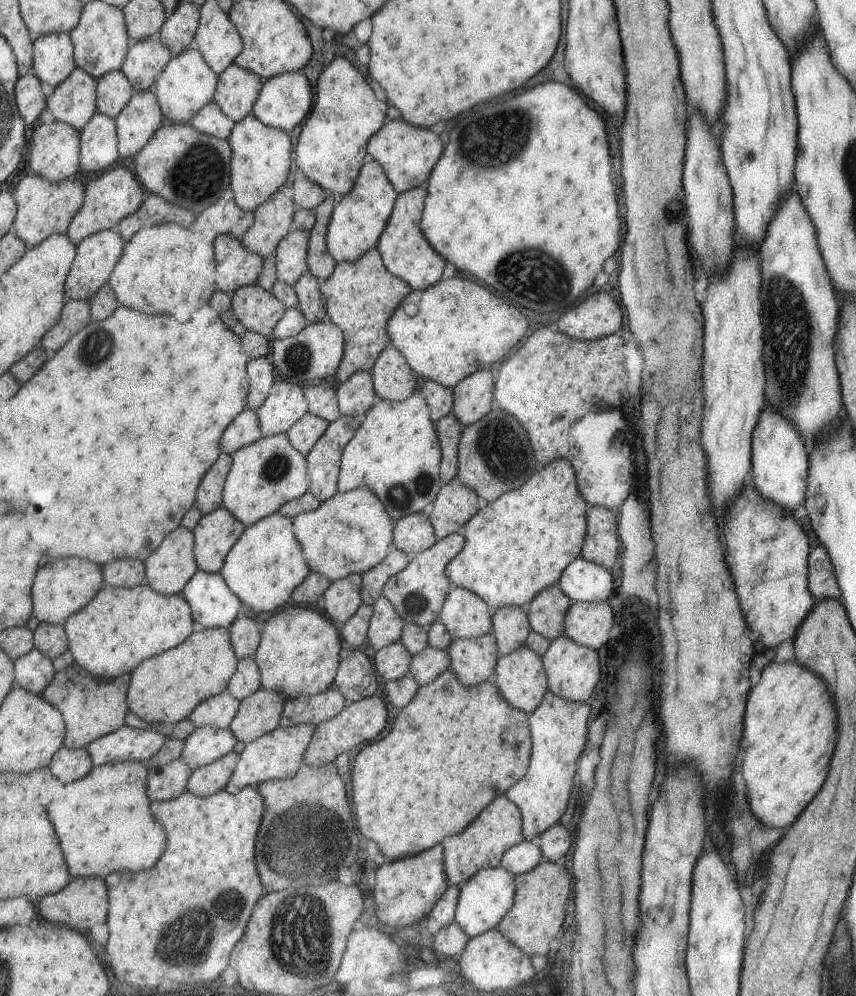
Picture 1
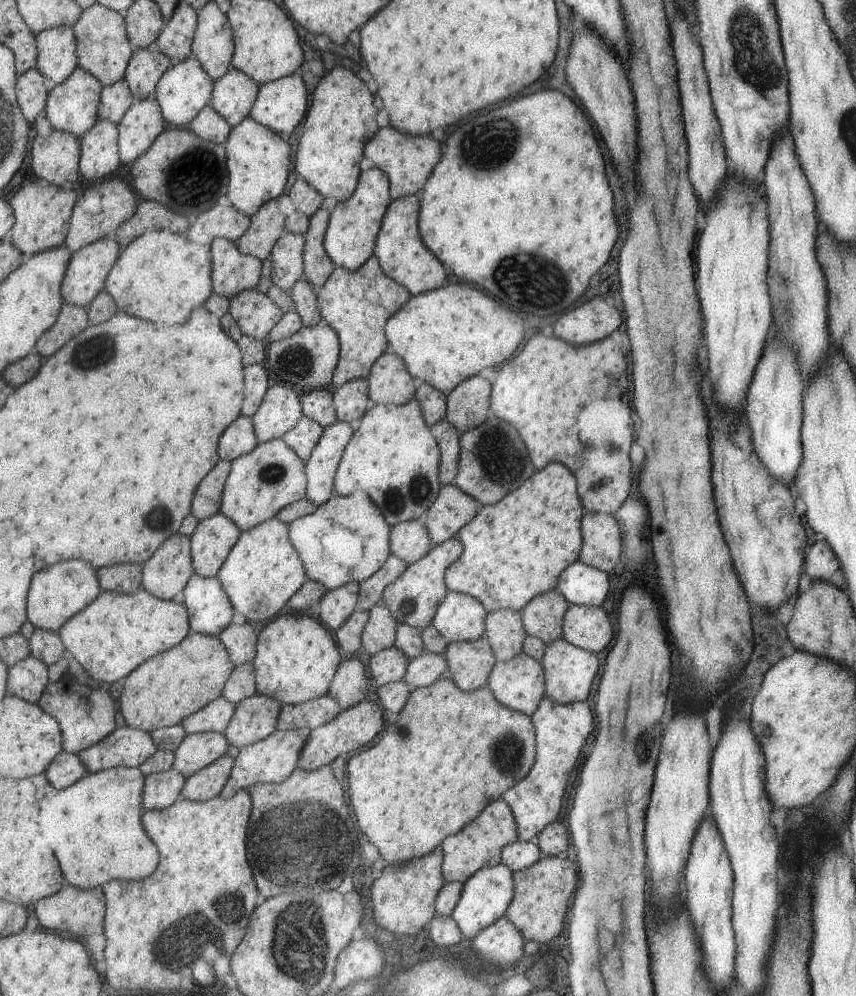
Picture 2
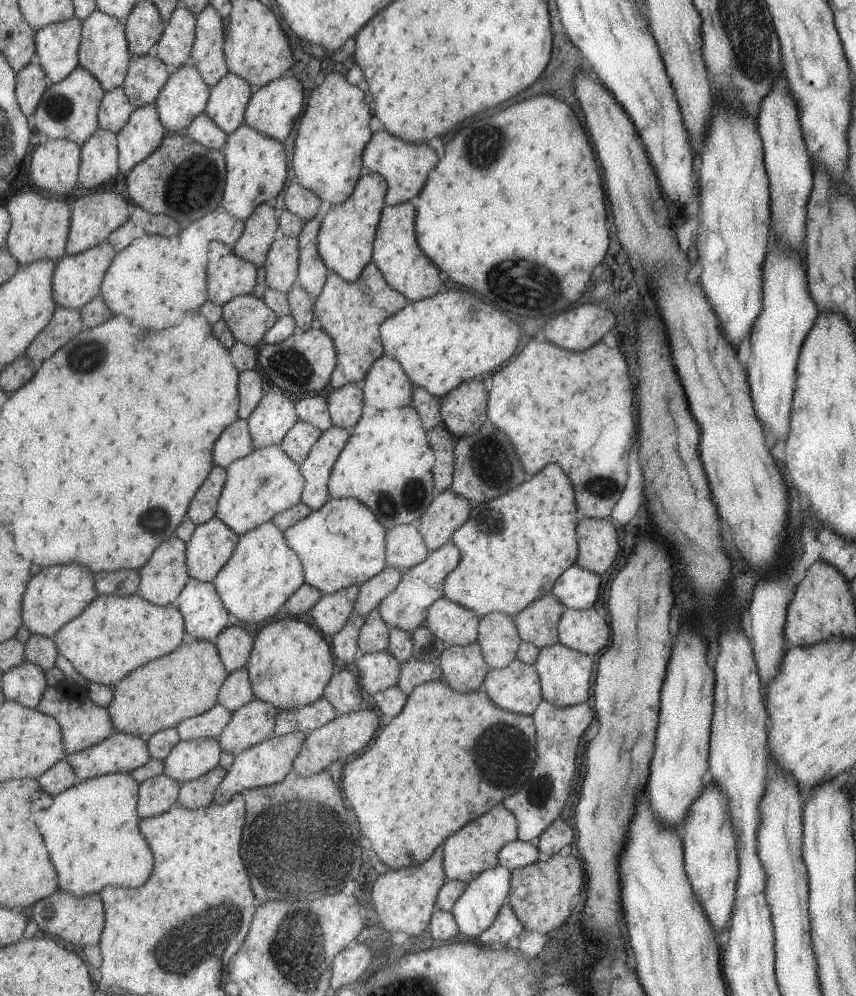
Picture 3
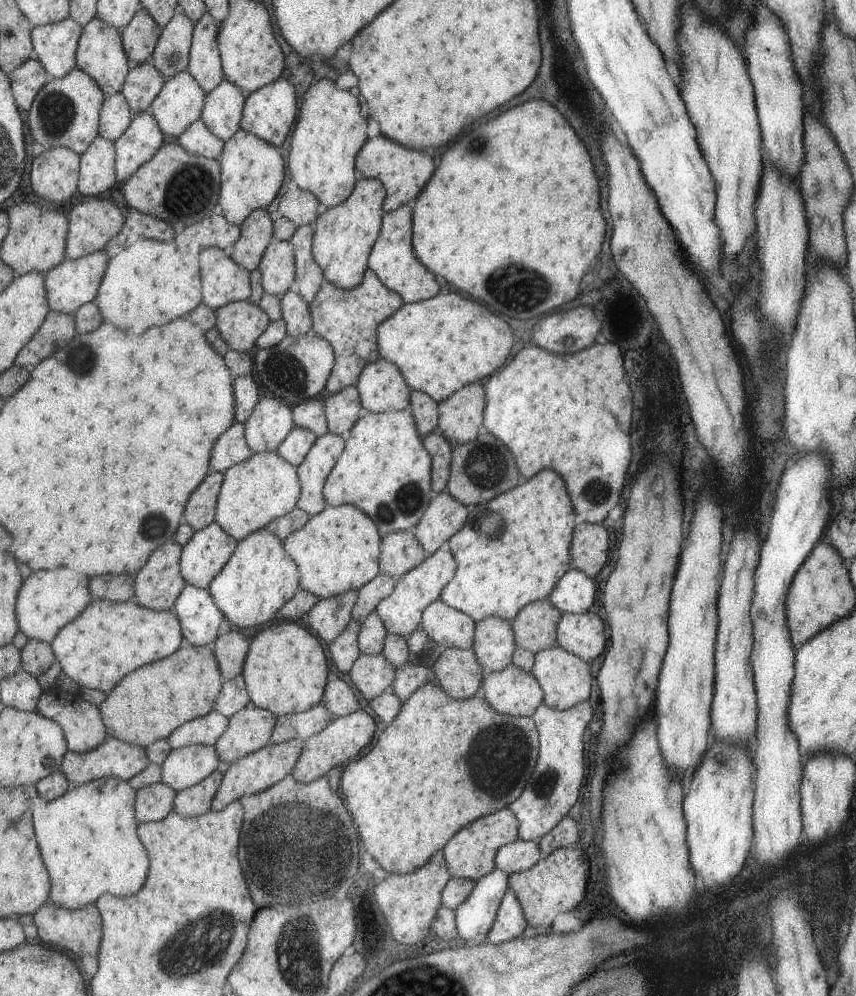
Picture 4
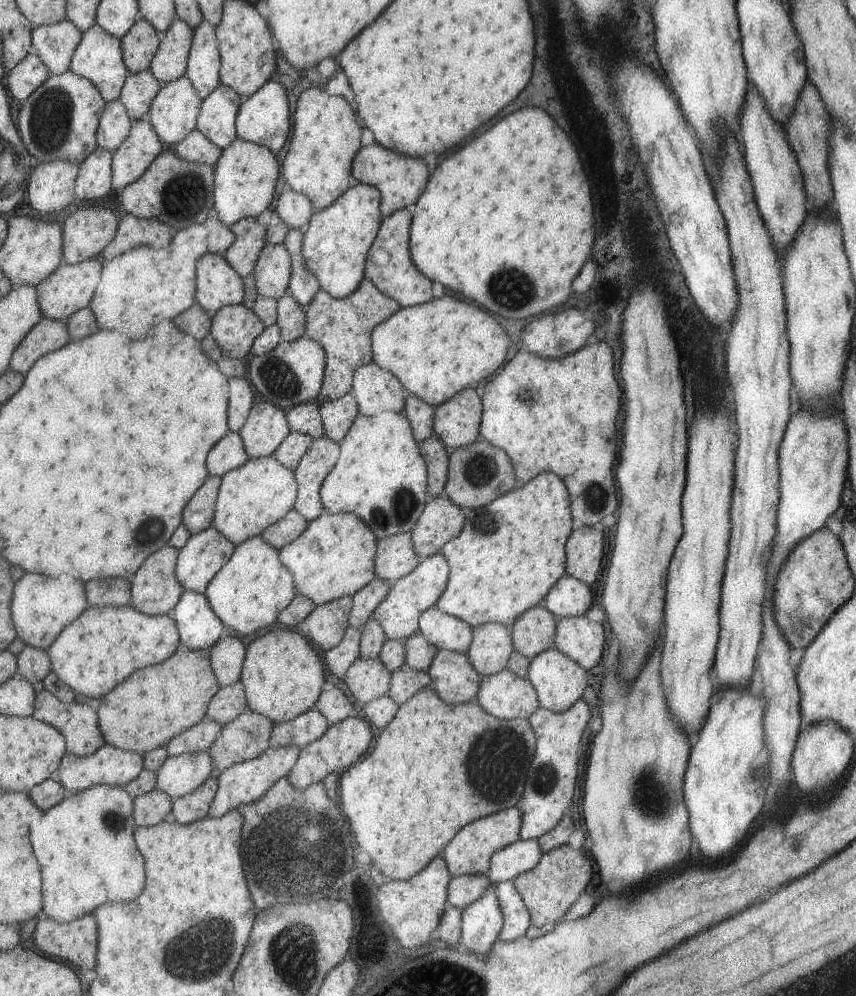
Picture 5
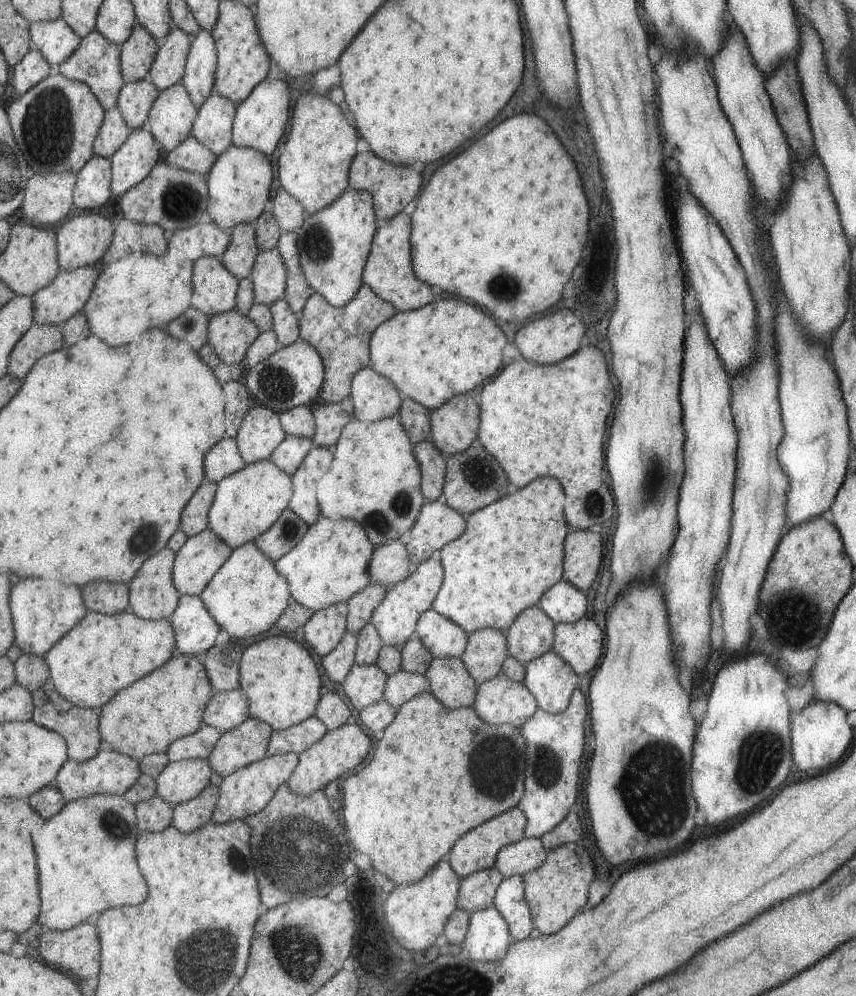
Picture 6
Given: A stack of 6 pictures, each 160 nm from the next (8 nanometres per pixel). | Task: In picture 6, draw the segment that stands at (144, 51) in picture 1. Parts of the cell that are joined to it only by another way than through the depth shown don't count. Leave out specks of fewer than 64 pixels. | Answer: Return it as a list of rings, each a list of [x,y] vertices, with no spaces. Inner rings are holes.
[[[148,79],[123,83],[116,100],[117,110],[131,129],[146,126],[149,109],[158,93],[158,88]]]

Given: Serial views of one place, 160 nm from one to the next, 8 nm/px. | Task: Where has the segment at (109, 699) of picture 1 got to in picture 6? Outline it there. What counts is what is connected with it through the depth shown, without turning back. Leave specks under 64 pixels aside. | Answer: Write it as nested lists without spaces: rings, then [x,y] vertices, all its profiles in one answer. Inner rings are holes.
[[[47,700],[44,704],[32,710],[32,721],[37,726],[56,732],[65,740],[66,753],[69,759],[79,762],[89,760],[104,746],[98,729],[98,713],[89,707],[84,709],[72,706],[67,712],[60,713],[56,711],[51,701]]]

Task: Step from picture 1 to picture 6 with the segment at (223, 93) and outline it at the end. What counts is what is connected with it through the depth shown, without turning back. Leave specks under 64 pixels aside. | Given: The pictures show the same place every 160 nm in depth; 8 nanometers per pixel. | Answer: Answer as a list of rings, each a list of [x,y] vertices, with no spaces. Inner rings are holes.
[[[216,92],[197,109],[190,136],[218,157],[232,144],[232,122],[236,104]]]

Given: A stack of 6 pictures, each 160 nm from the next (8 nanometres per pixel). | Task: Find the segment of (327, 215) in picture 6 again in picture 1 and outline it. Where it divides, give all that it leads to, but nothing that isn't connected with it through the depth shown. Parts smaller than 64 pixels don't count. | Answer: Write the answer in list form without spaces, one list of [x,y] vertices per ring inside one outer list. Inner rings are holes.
[[[377,162],[362,164],[353,188],[333,206],[326,228],[326,247],[336,263],[355,262],[369,249],[376,248],[397,195]]]

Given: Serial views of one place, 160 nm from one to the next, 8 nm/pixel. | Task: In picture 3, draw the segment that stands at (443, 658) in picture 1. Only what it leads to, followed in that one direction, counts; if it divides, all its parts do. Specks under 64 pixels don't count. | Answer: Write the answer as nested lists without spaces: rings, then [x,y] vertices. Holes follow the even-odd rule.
[[[409,659],[400,664],[396,685],[406,696],[418,684],[442,680],[442,670],[437,662]]]

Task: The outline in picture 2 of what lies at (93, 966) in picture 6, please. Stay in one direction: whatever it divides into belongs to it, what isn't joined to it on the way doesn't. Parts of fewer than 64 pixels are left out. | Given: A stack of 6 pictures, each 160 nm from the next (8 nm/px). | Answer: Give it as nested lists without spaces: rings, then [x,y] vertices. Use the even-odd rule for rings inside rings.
[[[65,884],[53,896],[41,898],[35,902],[35,918],[38,924],[49,930],[69,932],[77,938],[87,938],[91,935],[102,934],[104,926],[104,894],[101,887],[81,890],[69,884]]]

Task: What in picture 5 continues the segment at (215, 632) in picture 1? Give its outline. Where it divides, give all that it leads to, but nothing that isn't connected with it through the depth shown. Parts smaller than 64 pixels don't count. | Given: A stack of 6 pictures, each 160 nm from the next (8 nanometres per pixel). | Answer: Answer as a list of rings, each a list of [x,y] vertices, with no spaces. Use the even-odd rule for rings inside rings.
[[[209,649],[176,651],[161,664],[141,668],[99,699],[99,708],[97,708],[96,714],[104,744],[111,744],[123,751],[137,752],[142,756],[149,750],[166,747],[167,742],[173,736],[198,724],[204,718],[209,700],[213,698],[213,694],[217,692],[218,688],[219,684],[217,684],[211,669]]]

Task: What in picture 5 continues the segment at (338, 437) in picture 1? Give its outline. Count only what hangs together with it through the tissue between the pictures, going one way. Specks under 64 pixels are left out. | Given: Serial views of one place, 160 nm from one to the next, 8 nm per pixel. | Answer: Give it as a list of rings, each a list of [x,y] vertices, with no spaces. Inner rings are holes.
[[[322,437],[313,439],[294,471],[297,496],[293,509],[309,522],[326,513],[320,500],[320,487],[339,457],[339,443]]]

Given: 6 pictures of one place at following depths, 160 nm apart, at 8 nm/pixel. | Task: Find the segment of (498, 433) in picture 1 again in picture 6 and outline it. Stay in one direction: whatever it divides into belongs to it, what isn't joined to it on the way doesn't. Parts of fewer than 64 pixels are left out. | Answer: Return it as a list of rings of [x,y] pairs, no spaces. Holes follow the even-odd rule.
[[[477,441],[463,452],[445,459],[446,473],[442,486],[442,501],[462,516],[481,510],[501,497],[513,494],[517,489],[508,481],[499,463]]]

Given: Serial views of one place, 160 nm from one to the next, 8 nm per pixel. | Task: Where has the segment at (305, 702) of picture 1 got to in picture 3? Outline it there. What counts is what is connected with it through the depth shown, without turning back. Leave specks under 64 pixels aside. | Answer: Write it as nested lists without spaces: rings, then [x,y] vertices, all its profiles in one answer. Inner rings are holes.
[[[323,696],[311,704],[296,709],[277,711],[272,736],[285,736],[296,732],[307,734],[313,729],[327,724],[337,715],[334,707]]]

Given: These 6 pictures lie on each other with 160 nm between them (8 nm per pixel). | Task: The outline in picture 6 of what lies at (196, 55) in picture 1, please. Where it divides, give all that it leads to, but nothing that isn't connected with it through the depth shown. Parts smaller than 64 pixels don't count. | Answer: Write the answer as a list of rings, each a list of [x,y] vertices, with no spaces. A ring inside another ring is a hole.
[[[179,83],[158,91],[148,112],[146,128],[163,150],[173,150],[190,136],[197,107]]]

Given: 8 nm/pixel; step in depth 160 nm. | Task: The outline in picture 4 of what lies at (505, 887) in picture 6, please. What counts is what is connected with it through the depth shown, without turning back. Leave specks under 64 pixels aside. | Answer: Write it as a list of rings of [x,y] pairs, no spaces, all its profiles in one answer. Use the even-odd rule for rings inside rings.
[[[507,889],[496,912],[485,942],[501,944],[528,934],[529,926],[512,891]]]

